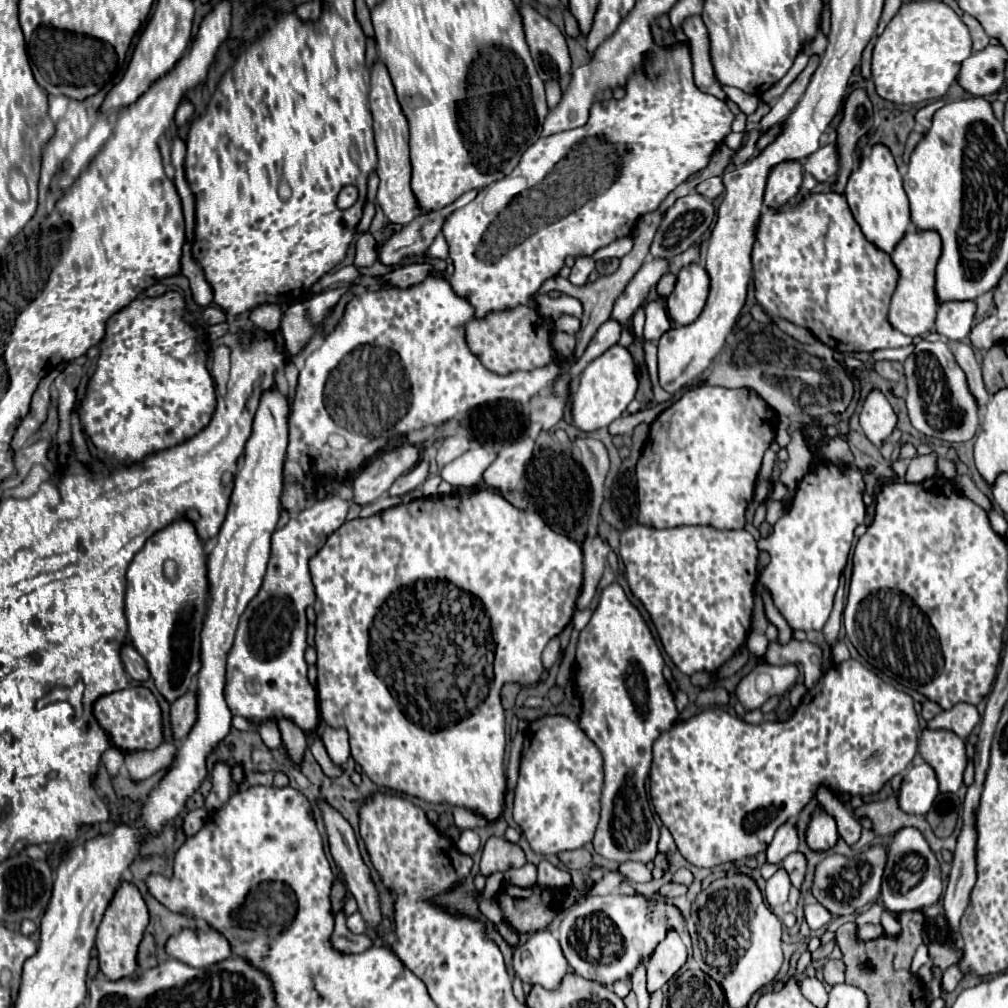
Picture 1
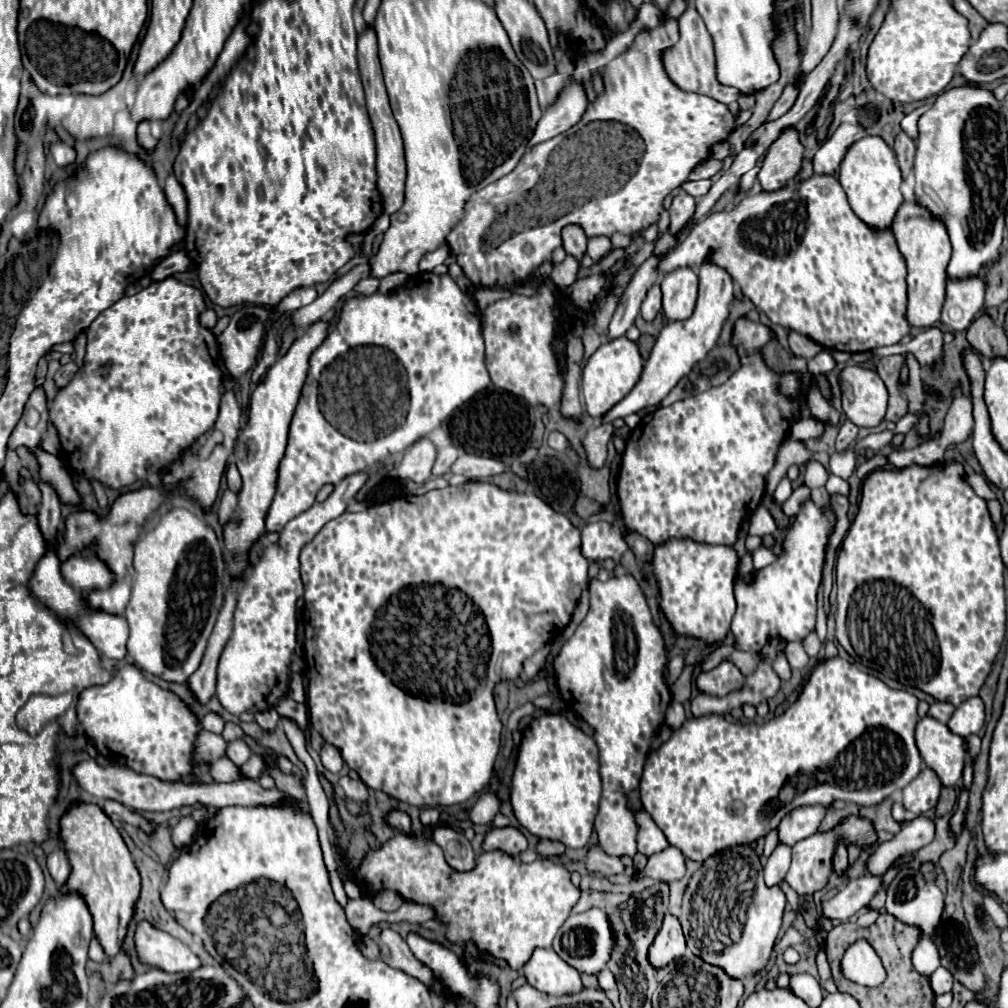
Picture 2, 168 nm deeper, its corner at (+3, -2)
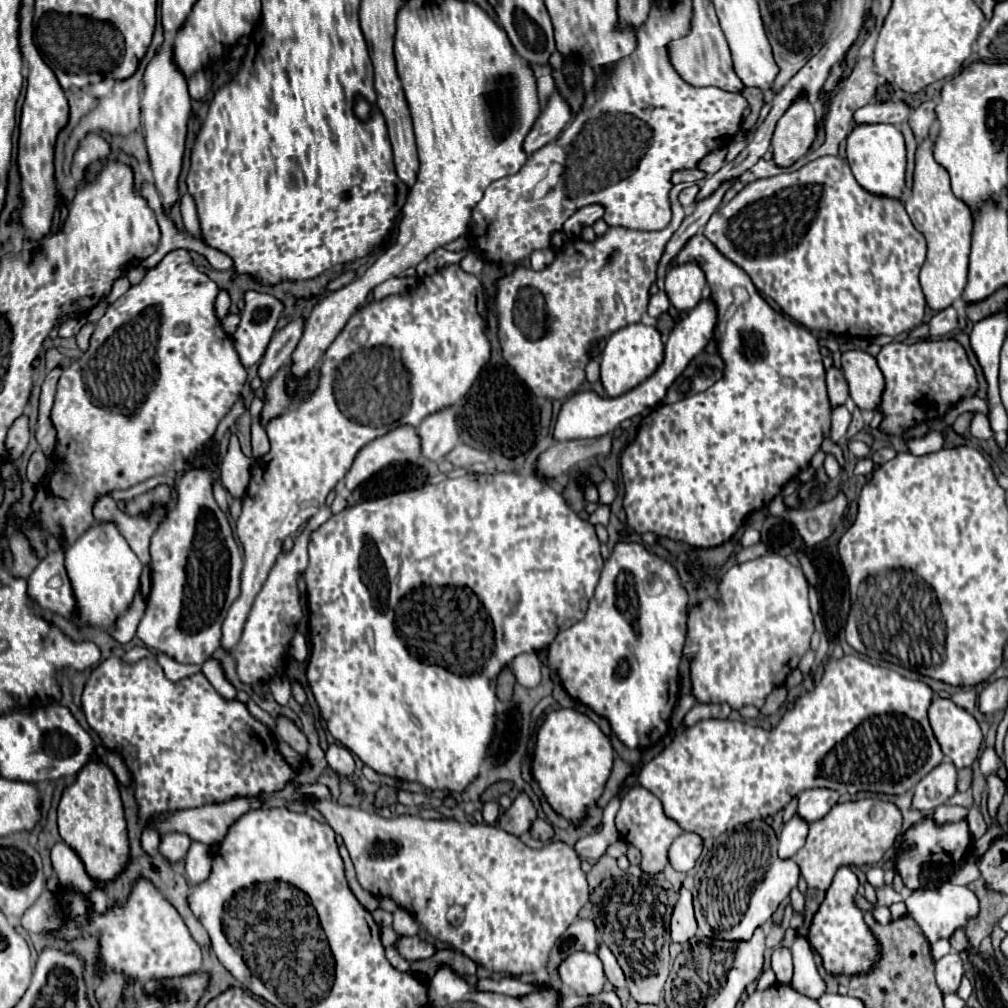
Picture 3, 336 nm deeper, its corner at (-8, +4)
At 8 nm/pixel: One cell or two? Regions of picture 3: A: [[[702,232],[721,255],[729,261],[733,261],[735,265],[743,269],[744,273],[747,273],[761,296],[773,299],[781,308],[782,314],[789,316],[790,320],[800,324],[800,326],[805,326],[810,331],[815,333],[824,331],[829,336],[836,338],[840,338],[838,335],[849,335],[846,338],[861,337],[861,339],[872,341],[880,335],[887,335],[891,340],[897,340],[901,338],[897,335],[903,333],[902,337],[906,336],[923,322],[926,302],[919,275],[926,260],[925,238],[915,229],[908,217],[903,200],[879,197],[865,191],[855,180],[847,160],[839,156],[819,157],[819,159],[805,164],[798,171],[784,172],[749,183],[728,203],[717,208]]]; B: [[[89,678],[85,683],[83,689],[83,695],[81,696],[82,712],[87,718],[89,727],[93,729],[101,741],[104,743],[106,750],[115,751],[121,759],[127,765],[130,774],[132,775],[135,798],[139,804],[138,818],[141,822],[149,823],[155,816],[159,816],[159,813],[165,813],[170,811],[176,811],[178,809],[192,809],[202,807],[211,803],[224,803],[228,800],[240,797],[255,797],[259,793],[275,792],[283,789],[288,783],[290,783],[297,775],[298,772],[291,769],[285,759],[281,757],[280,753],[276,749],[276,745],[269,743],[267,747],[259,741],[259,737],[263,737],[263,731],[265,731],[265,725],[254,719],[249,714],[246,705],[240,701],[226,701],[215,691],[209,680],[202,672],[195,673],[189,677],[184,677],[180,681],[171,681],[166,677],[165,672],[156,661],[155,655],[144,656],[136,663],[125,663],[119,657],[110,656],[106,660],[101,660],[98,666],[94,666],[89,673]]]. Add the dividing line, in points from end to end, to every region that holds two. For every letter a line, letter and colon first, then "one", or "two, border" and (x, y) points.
A: one
B: one

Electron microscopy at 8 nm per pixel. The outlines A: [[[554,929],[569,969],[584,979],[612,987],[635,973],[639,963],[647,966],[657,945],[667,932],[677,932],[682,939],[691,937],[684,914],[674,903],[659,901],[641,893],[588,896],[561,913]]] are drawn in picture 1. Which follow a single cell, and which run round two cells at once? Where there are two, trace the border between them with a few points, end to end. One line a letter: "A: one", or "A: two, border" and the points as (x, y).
A: one

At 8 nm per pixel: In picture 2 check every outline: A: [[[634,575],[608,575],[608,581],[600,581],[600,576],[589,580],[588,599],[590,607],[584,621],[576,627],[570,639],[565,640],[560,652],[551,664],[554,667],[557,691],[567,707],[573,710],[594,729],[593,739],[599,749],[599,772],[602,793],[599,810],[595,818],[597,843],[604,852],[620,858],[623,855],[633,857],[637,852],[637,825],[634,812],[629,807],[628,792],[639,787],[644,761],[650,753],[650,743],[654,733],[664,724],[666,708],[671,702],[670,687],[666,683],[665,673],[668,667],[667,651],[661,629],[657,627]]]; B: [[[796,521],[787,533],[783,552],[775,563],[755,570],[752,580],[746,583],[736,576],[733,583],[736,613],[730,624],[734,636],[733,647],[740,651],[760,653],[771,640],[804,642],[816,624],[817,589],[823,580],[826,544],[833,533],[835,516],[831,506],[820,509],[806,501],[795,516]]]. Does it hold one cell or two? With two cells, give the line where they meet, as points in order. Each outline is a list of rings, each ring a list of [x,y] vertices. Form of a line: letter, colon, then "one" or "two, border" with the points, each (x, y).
A: one
B: one

